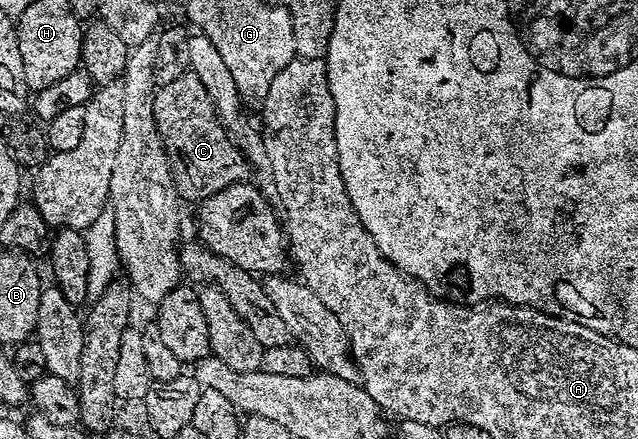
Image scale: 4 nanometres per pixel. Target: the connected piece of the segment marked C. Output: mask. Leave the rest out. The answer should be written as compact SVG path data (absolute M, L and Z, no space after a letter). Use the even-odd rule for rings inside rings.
M192 70L175 78L175 82L158 87L155 94L155 126L171 166L173 189L182 201L206 200L227 186L242 183L250 175L245 155L225 133L203 82L199 82Z

